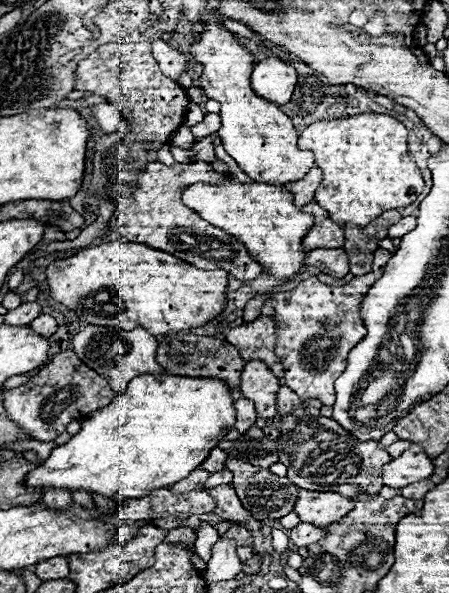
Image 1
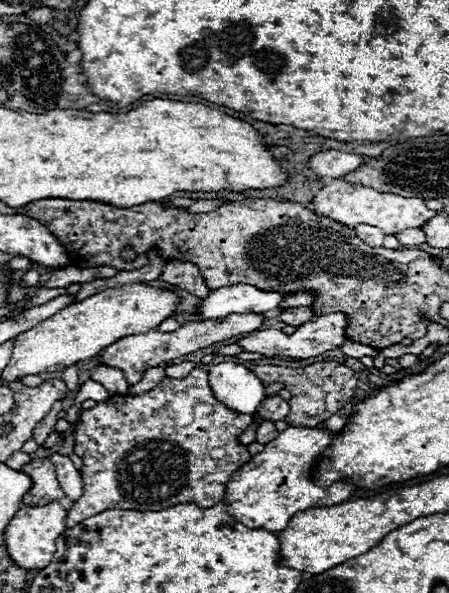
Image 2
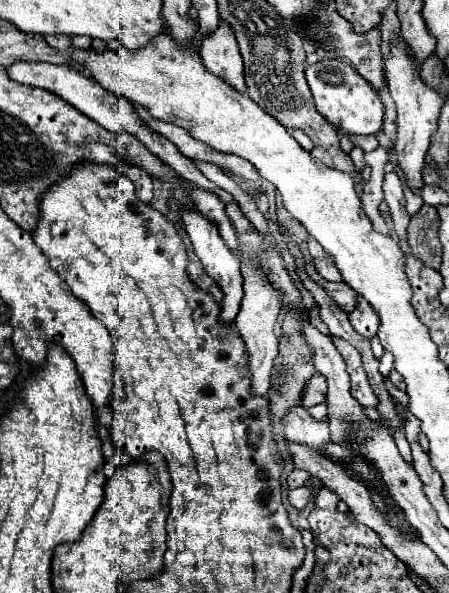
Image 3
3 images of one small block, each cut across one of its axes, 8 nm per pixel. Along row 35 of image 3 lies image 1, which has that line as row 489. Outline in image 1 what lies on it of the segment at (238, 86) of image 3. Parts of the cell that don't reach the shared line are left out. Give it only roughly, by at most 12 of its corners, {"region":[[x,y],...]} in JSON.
{"region":[[232,486],[208,492],[216,500],[214,514],[230,524],[246,526],[250,514]]}

